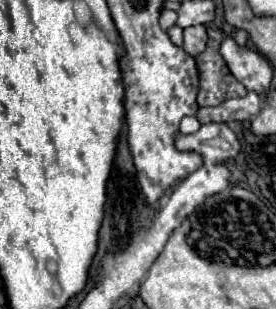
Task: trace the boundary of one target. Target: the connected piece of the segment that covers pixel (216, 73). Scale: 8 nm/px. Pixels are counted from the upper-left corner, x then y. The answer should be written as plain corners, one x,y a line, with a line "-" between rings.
209,28
207,32
209,32
207,48
203,54
199,54
195,58
197,68
199,68
199,80
201,80
197,104
199,106
217,106
229,98
245,96
247,88
231,76
225,60
219,54
219,46
223,42
223,32
219,28

